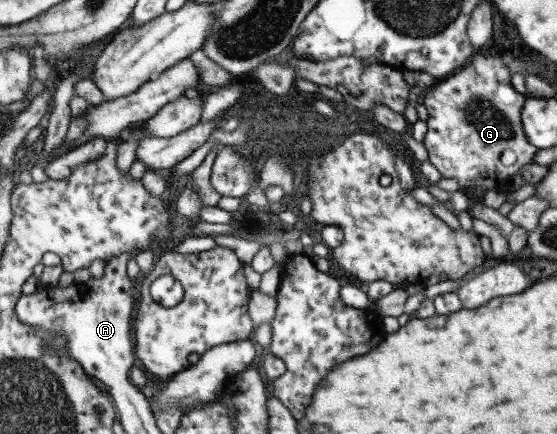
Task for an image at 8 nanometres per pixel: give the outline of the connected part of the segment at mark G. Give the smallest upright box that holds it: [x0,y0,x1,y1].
[421,49,538,201]

